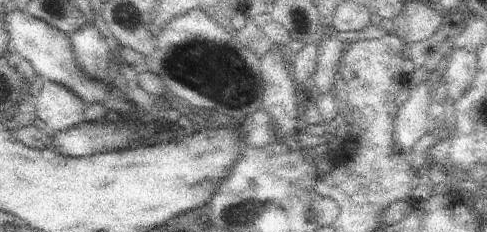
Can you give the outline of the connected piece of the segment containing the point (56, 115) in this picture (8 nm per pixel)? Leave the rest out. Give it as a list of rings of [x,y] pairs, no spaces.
[[[46,81],[36,101],[36,115],[42,119],[48,131],[64,133],[80,123],[84,123],[86,101],[78,97],[72,89],[62,83]]]

